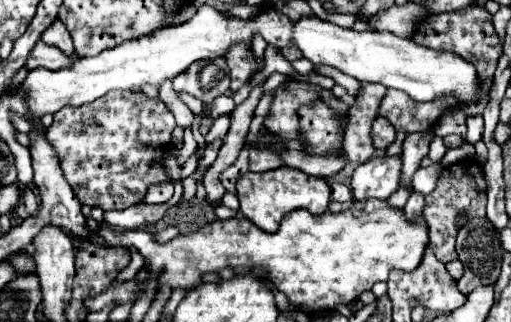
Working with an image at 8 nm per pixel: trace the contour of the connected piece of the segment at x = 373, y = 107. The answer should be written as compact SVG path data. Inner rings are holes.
M362 84L362 92L356 98L356 104L350 108L342 152L354 164L368 162L374 156L376 148L372 144L370 126L378 116L378 104L384 94L386 88L380 84Z

